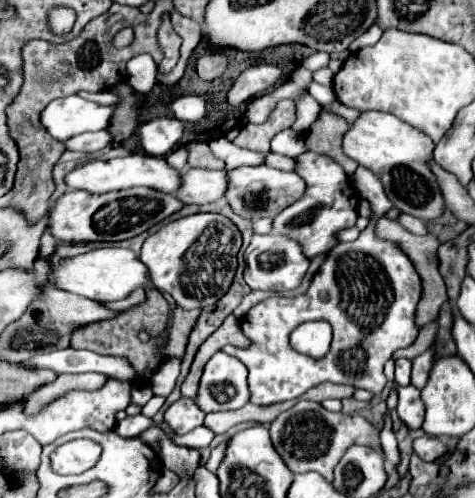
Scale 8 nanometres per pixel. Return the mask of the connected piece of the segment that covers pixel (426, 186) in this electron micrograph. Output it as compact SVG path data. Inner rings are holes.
M383 111L361 113L343 135L343 153L361 167L371 169L381 179L393 207L423 221L435 219L443 211L439 185L435 177L431 183L431 171L427 167L429 157L433 157L433 147L433 141L425 133Z

